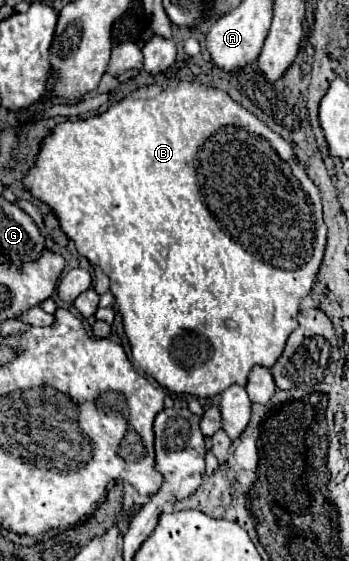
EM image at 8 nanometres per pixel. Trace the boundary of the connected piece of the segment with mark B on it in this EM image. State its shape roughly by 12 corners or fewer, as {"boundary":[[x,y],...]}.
{"boundary":[[227,93],[57,125],[23,183],[111,281],[131,361],[271,369],[319,189]]}

